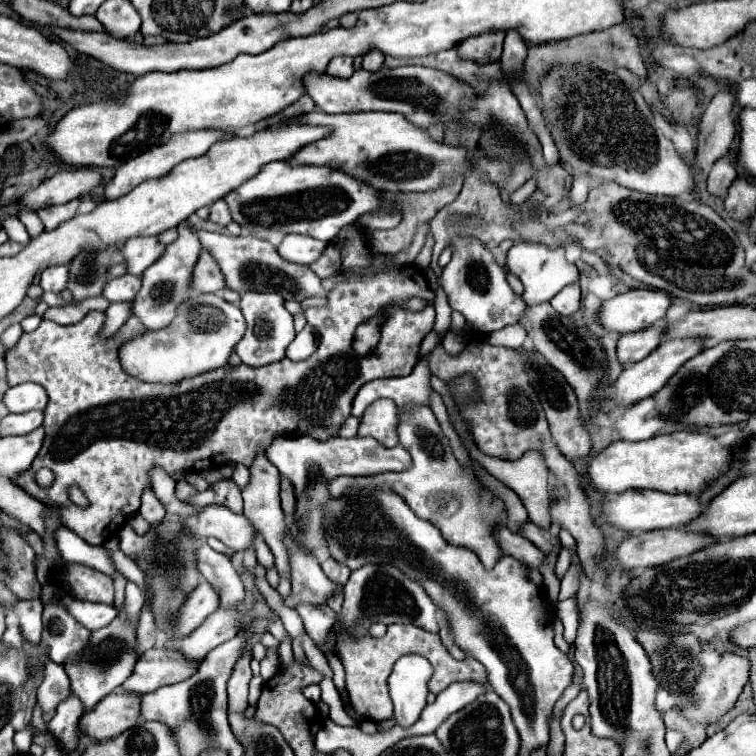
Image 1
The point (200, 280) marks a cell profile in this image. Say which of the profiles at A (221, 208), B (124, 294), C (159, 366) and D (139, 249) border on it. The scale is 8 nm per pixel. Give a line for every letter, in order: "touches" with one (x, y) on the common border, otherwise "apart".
A: apart
B: apart
C: touches (203, 293)
D: apart

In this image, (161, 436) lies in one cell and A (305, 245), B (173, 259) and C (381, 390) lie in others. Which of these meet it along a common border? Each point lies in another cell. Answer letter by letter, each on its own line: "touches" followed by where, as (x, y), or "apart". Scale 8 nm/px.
A: touches (320, 256)
B: touches (140, 321)
C: touches (380, 378)

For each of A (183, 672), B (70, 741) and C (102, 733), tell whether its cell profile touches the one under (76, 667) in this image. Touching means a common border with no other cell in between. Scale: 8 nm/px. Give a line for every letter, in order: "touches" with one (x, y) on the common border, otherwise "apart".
A: touches (130, 674)
B: touches (78, 699)
C: touches (101, 699)

